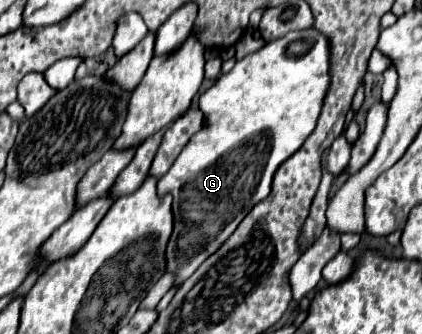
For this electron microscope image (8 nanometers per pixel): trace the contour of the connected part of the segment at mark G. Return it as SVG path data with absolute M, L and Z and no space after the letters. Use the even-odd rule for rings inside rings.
M307 29L307 31L293 31L293 33L289 33L289 35L285 35L283 39L277 39L277 41L269 41L263 49L259 49L259 51L243 57L241 61L235 63L235 67L229 73L223 73L215 81L215 85L209 87L199 97L201 107L203 107L203 115L205 115L203 127L201 127L201 131L197 131L191 137L191 141L185 145L185 149L177 157L177 161L159 179L159 185L157 185L161 195L167 195L167 193L173 195L173 219L175 219L175 225L173 225L173 233L169 237L167 251L165 251L165 273L173 273L175 275L173 287L181 285L187 277L191 277L195 273L195 269L227 241L227 237L237 229L237 225L249 213L249 209L253 209L253 205L257 205L261 199L265 199L269 195L269 191L271 191L271 179L273 179L277 167L283 161L287 161L303 145L303 141L311 135L311 131L315 129L315 123L317 123L317 117L321 113L321 103L323 103L323 97L327 93L327 87L329 87L329 45L327 45L327 39L321 33L315 33L313 29Z

